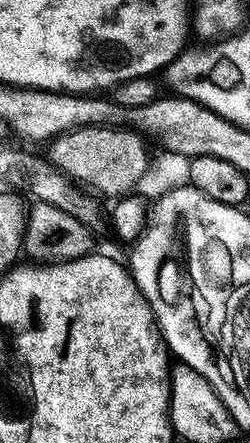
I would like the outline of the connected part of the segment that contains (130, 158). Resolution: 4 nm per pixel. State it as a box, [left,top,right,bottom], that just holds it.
[44,127,150,199]

